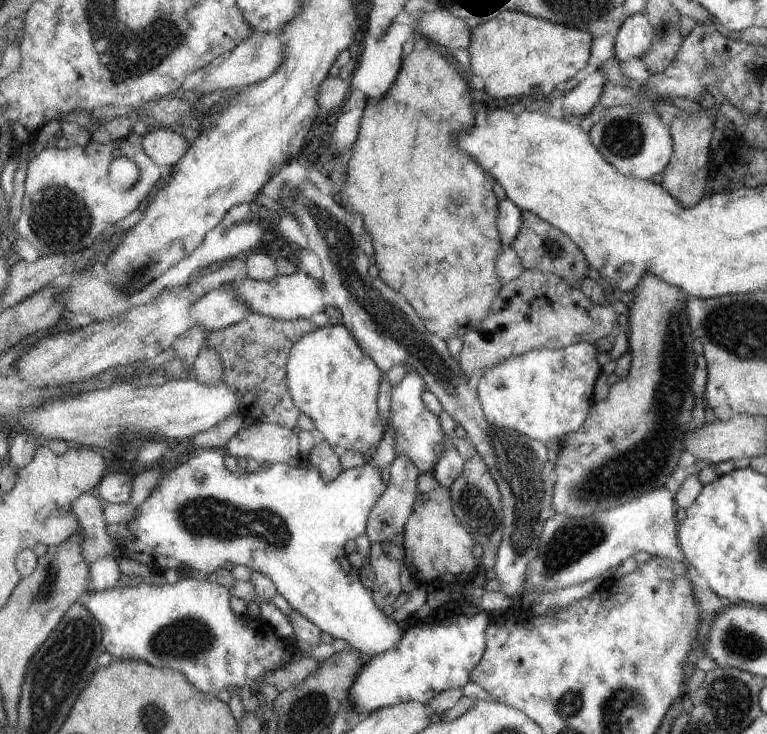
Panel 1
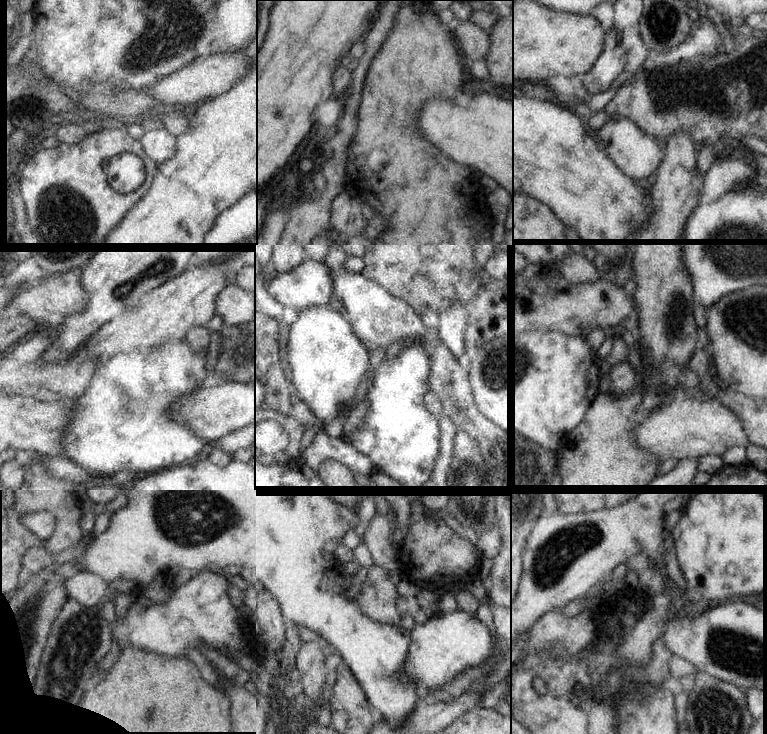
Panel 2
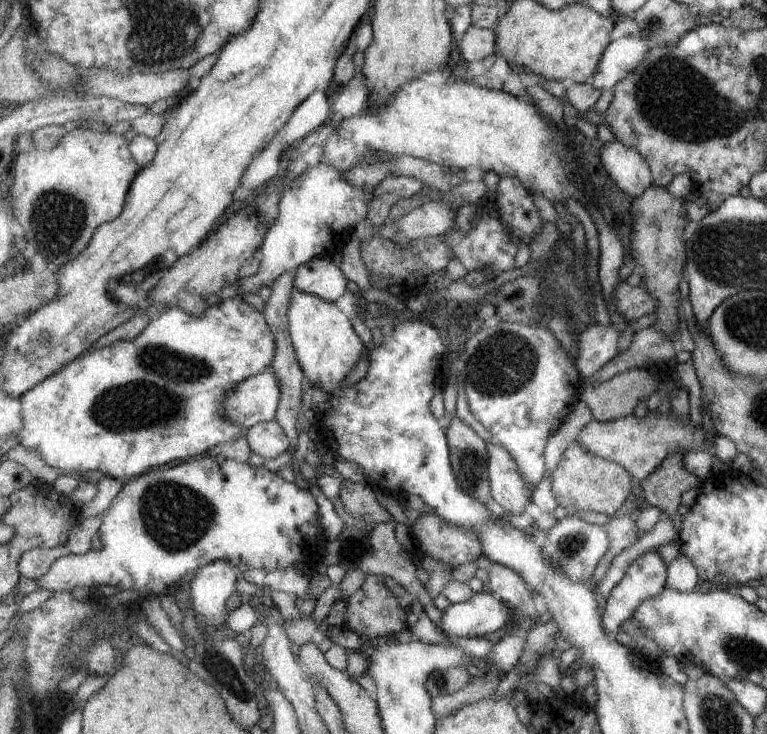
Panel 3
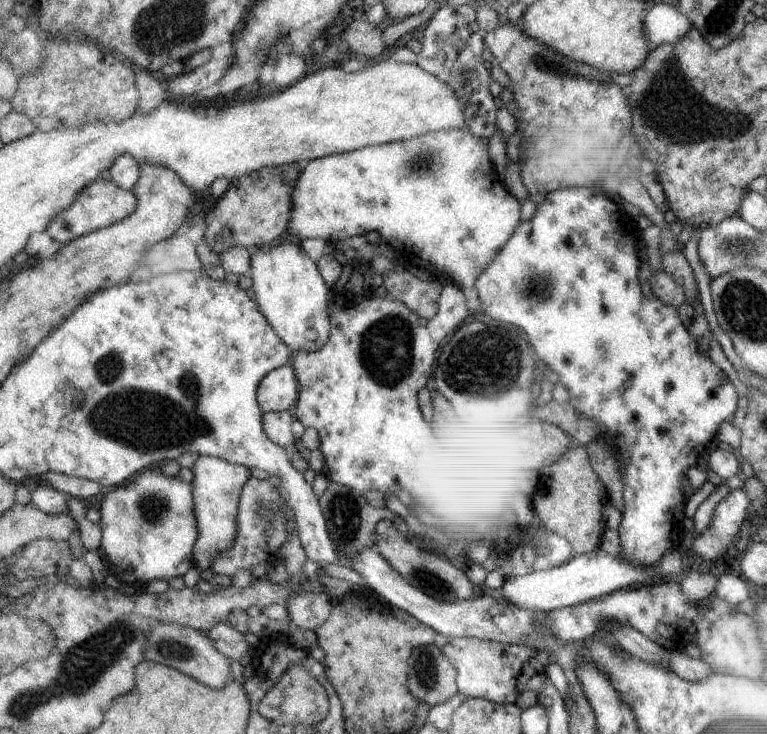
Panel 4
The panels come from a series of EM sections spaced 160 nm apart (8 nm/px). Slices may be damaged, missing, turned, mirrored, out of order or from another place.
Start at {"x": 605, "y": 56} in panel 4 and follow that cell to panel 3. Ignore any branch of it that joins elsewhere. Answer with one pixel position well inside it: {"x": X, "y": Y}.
{"x": 566, "y": 46}

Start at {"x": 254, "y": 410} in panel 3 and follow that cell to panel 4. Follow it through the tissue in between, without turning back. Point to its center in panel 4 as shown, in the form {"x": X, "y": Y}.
{"x": 280, "y": 392}

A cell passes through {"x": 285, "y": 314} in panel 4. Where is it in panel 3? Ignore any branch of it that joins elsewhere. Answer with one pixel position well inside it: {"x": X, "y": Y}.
{"x": 323, "y": 335}

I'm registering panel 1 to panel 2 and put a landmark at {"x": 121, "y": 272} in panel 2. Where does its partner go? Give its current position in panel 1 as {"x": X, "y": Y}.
{"x": 123, "y": 265}

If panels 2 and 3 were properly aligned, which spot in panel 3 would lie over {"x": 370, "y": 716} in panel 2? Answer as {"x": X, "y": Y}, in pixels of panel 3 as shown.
{"x": 372, "y": 710}

